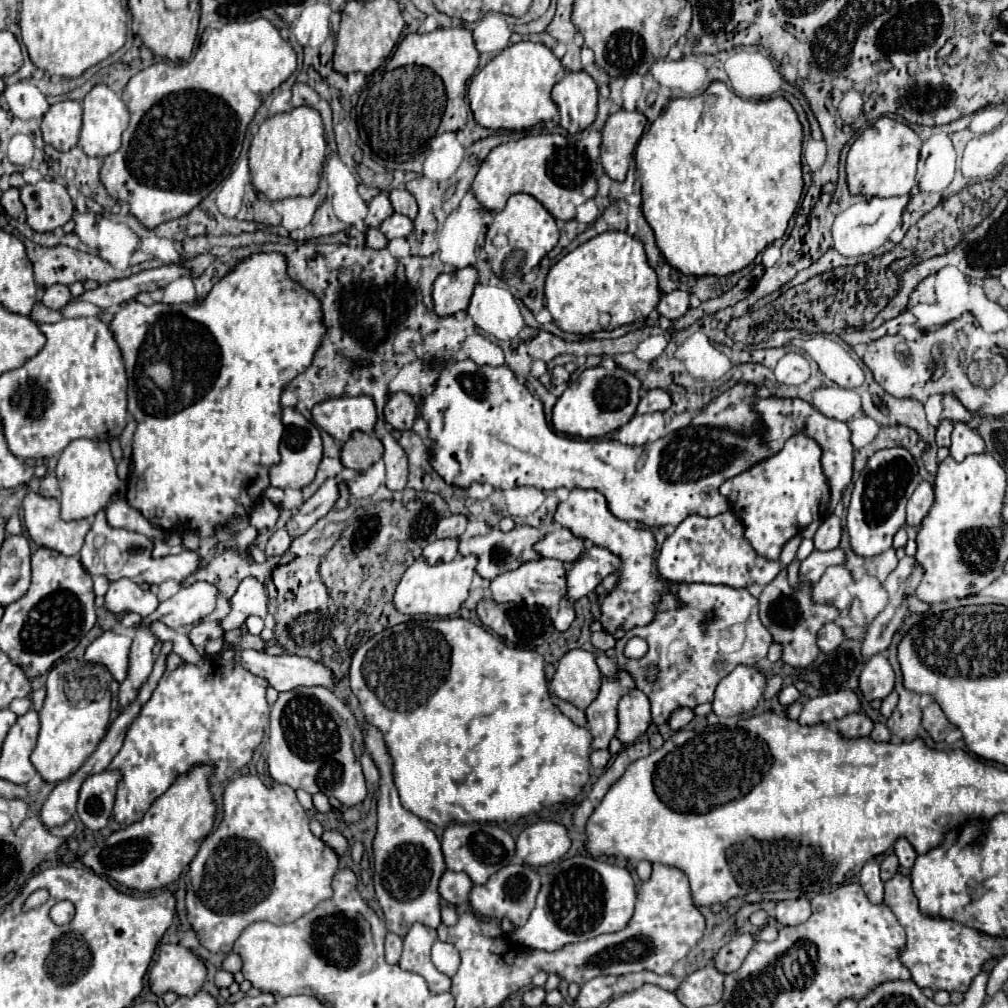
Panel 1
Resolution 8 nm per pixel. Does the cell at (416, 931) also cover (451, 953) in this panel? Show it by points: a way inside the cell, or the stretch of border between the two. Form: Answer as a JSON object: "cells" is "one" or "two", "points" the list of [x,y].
{"cells":"two","points":[[438,939],[432,947],[431,957],[432,961],[439,968]]}

